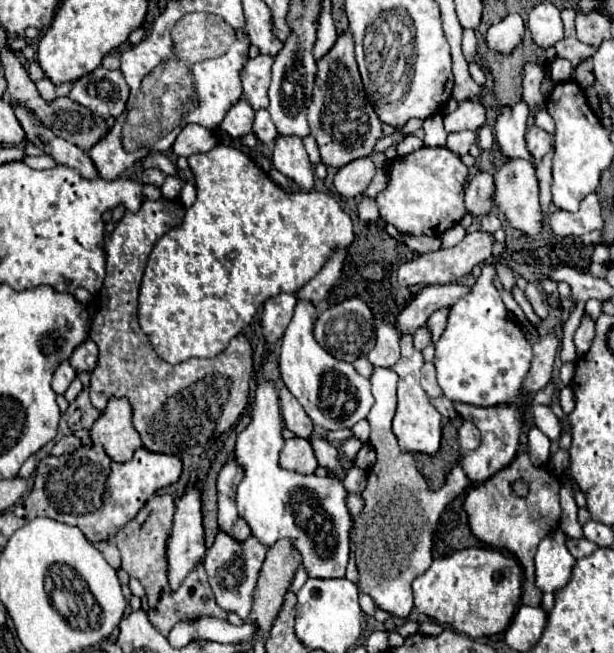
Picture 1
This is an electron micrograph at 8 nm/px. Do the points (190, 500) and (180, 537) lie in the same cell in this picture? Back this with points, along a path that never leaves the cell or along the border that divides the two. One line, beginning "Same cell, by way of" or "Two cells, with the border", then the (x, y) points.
Same cell, by way of (180, 517)

